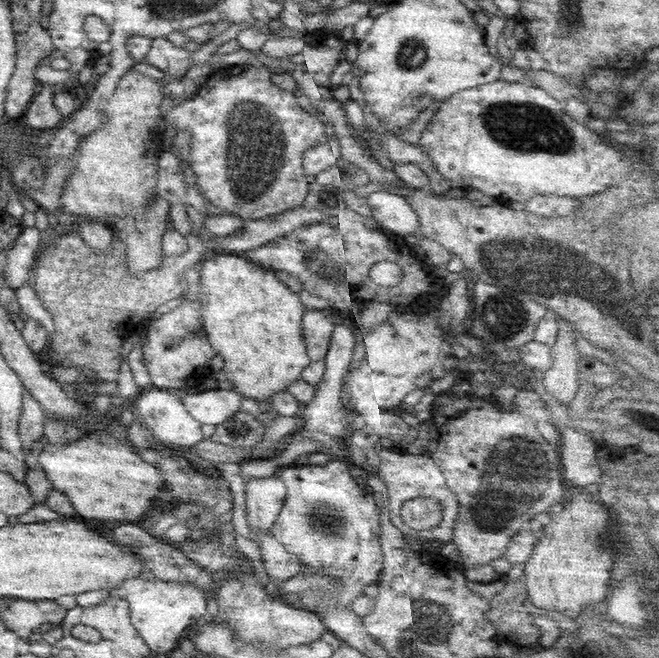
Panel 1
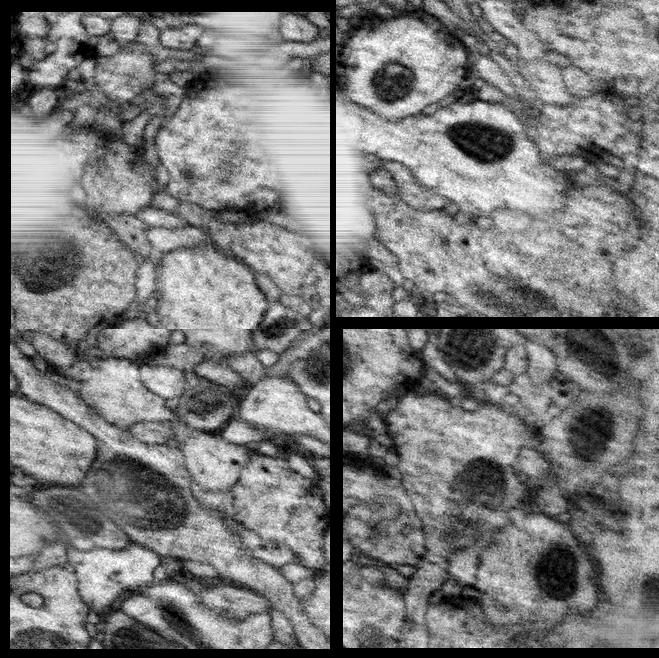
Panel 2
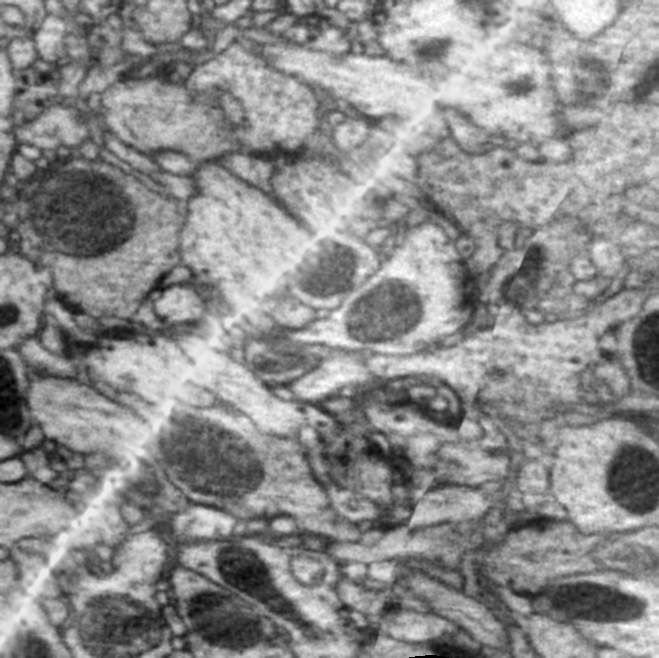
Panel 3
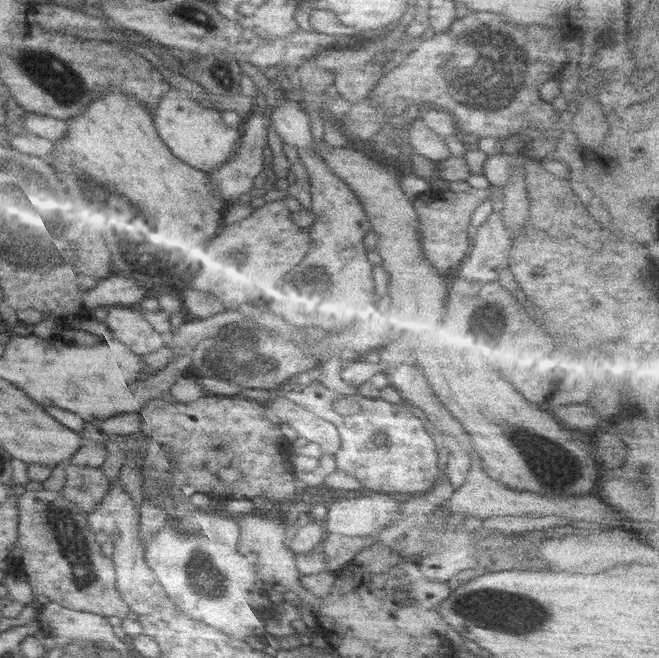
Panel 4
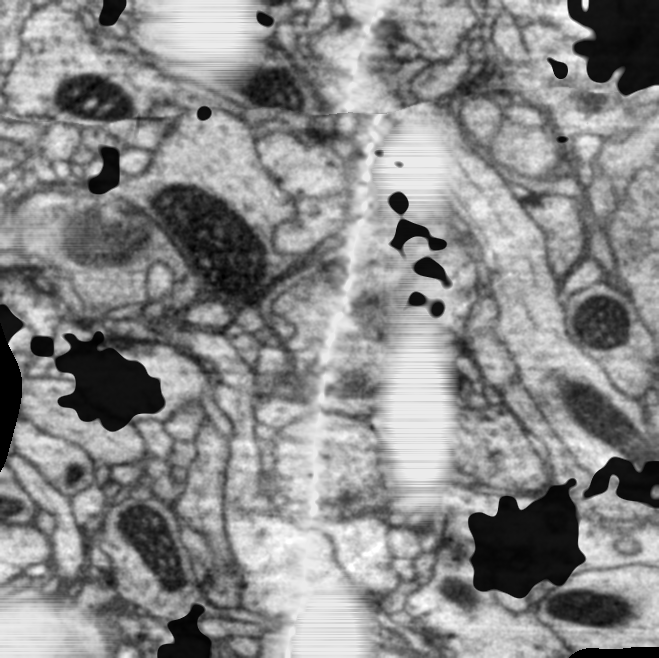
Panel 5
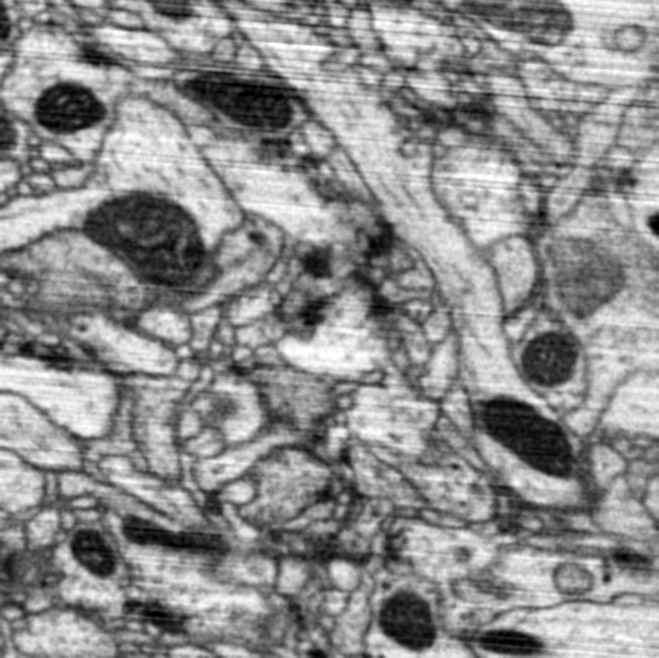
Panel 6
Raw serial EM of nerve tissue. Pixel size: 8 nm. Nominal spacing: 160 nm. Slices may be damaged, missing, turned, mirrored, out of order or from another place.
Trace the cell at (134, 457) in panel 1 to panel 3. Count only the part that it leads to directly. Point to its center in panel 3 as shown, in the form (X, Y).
(70, 414)

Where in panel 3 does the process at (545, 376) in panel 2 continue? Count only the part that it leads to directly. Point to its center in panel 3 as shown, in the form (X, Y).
(607, 257)

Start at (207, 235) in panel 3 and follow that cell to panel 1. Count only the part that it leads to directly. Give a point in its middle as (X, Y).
(253, 320)

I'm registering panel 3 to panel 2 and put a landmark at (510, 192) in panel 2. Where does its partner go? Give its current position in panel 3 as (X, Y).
(562, 137)

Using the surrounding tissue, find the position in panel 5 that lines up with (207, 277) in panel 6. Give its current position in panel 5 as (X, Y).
(253, 260)

